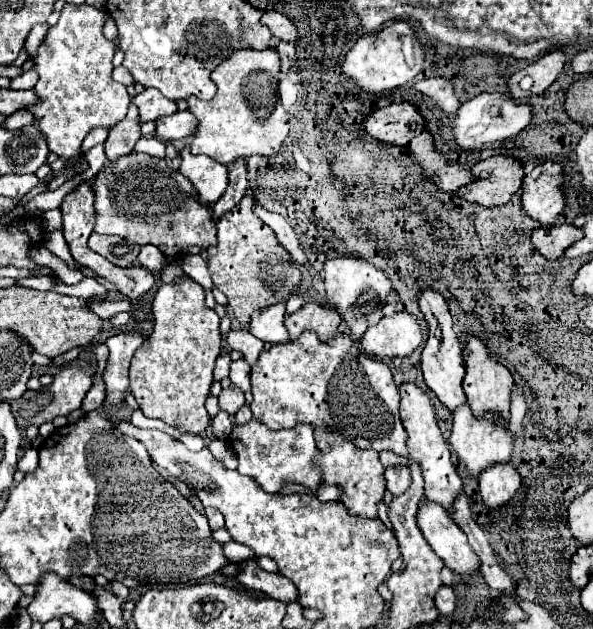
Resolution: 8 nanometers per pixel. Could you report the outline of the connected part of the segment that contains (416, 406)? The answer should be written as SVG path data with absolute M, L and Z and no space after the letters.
M401 383L399 391L401 391L401 421L403 421L405 431L409 435L409 439L407 439L409 461L417 461L423 469L425 497L429 501L435 501L435 503L443 505L445 509L451 509L453 501L457 499L457 495L463 489L463 483L461 483L461 477L455 471L455 465L451 463L449 447L447 447L447 443L441 435L441 429L437 425L437 415L435 415L433 401L415 383Z

